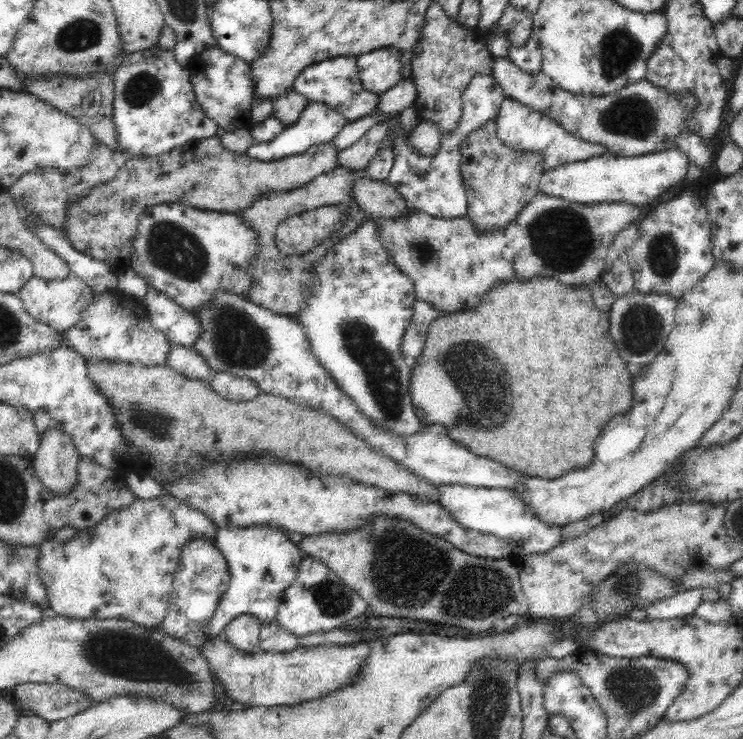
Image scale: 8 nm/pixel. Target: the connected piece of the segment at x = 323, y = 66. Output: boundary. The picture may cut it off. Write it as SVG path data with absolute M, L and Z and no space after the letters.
M336 56L316 62L296 78L292 90L305 96L309 102L326 104L330 109L342 114L348 122L374 115L379 110L378 95L362 87L356 57Z

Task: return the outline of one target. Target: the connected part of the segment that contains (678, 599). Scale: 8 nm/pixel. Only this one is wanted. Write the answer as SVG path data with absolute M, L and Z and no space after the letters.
M712 587L698 588L698 590L682 590L646 608L648 618L652 620L681 619L695 612L702 601L717 602L721 597L718 590Z

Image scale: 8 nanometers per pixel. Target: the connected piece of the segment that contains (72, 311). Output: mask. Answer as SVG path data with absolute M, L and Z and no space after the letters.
M72 272L64 280L52 280L52 282L33 276L17 294L31 318L58 332L70 330L71 326L80 320L80 312L94 295L91 288Z

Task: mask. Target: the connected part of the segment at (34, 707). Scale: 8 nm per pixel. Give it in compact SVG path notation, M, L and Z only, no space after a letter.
M18 684L14 696L22 709L34 712L49 723L74 716L94 704L89 693L64 685Z

